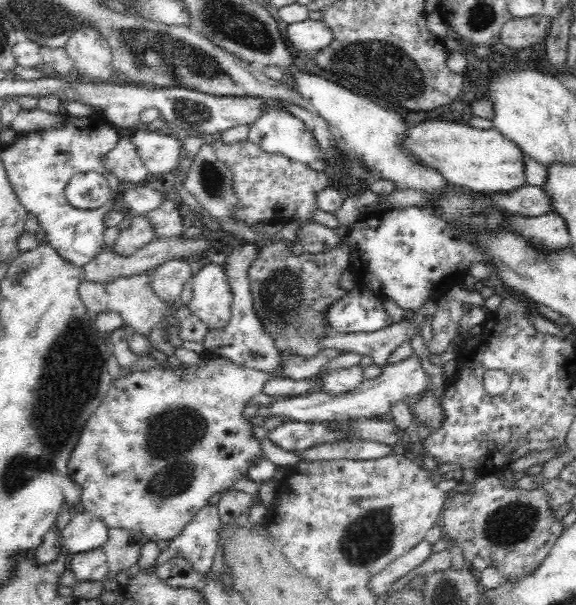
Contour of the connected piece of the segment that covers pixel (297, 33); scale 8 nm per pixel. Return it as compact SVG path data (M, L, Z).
M306 19L302 22L287 24L286 40L298 52L311 55L330 44L332 31L318 20Z

